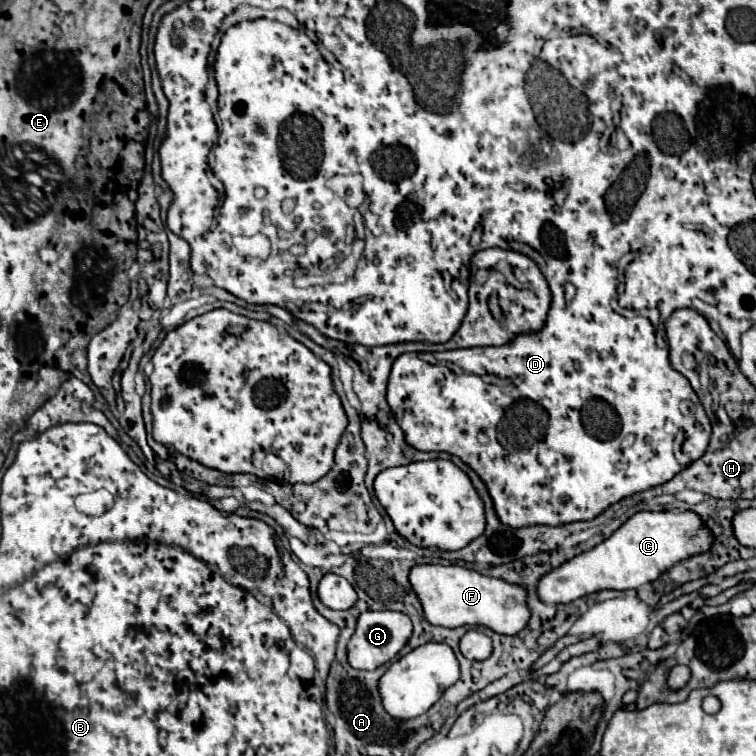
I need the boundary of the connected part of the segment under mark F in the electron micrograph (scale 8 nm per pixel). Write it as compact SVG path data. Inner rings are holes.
M417 564L409 572L409 582L423 606L423 616L433 626L487 626L499 634L517 634L529 620L525 590L505 580L483 576L475 570L451 564Z

